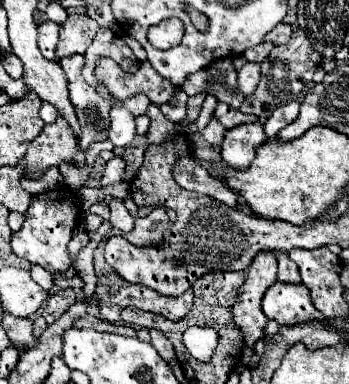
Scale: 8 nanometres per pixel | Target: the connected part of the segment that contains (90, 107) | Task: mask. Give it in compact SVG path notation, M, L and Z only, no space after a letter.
M81 54L61 58L59 64L69 78L71 104L75 108L75 114L77 114L81 130L83 130L79 148L81 148L81 152L85 152L91 142L107 138L111 102L83 80L81 70L83 70L85 58Z

